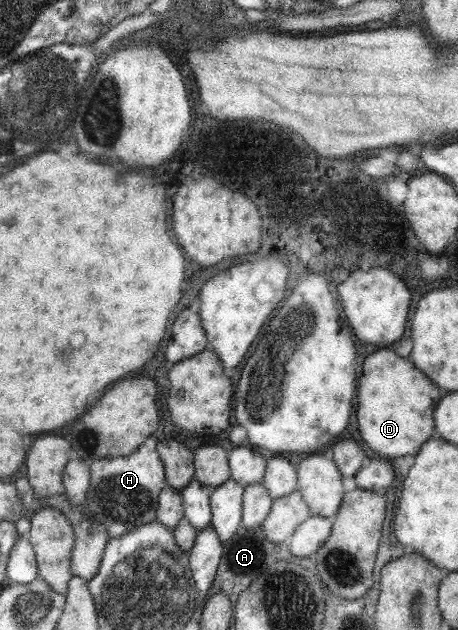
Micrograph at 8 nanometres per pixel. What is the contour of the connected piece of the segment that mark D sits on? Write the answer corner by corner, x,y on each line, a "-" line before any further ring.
389,347
389,351
379,349
375,353
371,353
365,361
365,367
360,368
359,397
357,397
357,423
359,423
359,437
365,441
365,445
381,455
381,459
393,459
395,457
403,457
403,455
415,455
419,448
426,443
427,439
433,433
435,405
441,399
439,387
429,381
425,374
421,375
414,363
407,358
401,358
393,353
393,349

